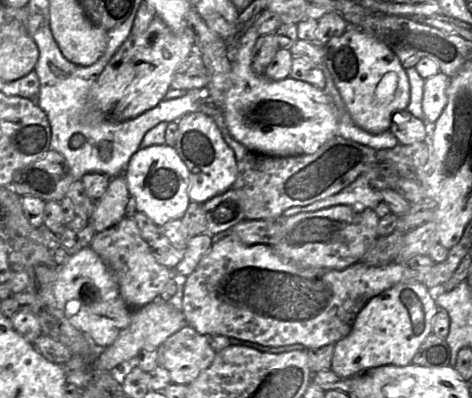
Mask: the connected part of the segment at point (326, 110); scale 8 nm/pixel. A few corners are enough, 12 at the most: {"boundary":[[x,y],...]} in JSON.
{"boundary":[[251,26],[231,51],[224,117],[249,151],[315,153],[338,110],[317,87],[252,70]]}

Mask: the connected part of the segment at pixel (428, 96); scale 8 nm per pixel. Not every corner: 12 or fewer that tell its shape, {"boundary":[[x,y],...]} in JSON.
{"boundary":[[451,78],[425,79],[422,109],[435,123],[447,105]]}

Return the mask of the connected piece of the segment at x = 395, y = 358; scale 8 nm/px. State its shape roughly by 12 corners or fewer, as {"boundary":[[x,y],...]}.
{"boundary":[[398,283],[334,345],[340,377],[412,364],[432,333],[435,291]]}

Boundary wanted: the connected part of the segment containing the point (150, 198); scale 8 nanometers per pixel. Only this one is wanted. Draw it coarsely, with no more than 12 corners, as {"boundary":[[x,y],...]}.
{"boundary":[[152,145],[126,170],[136,209],[181,220],[190,174],[174,147]]}

